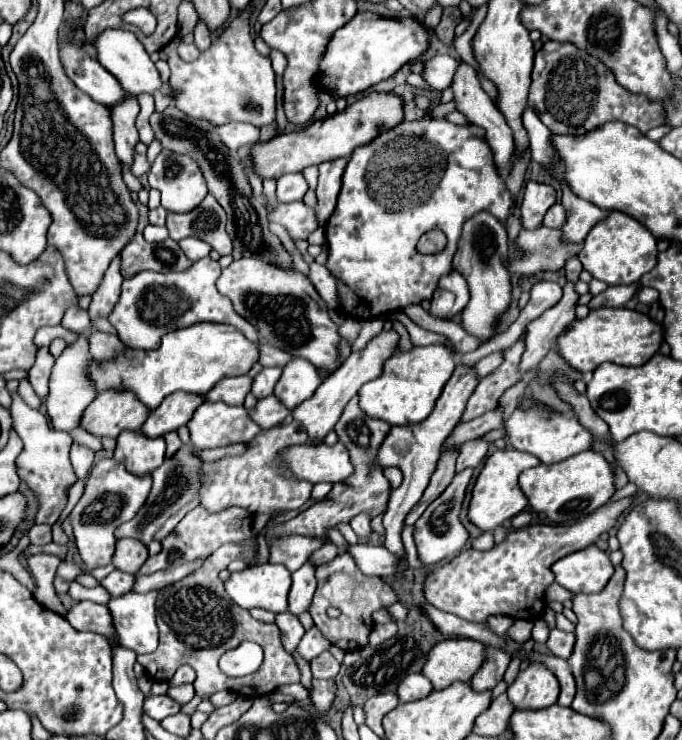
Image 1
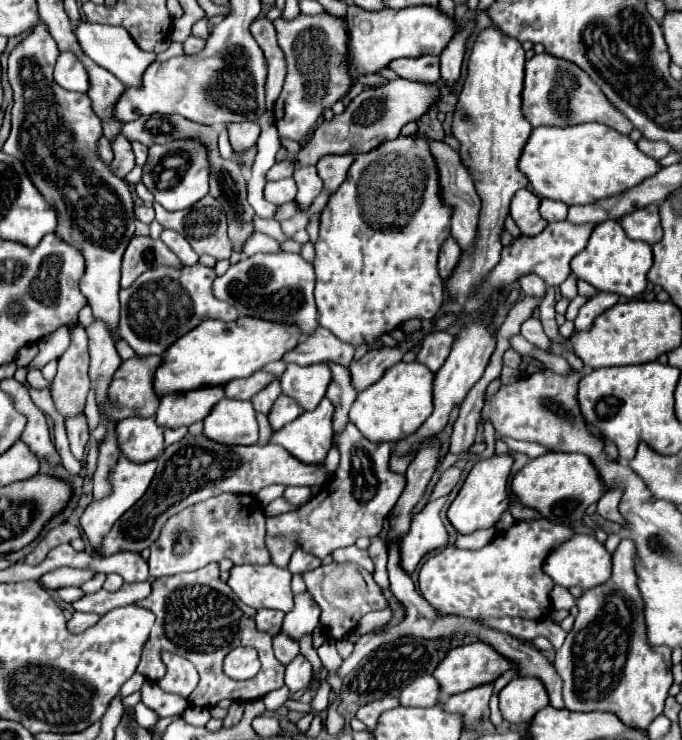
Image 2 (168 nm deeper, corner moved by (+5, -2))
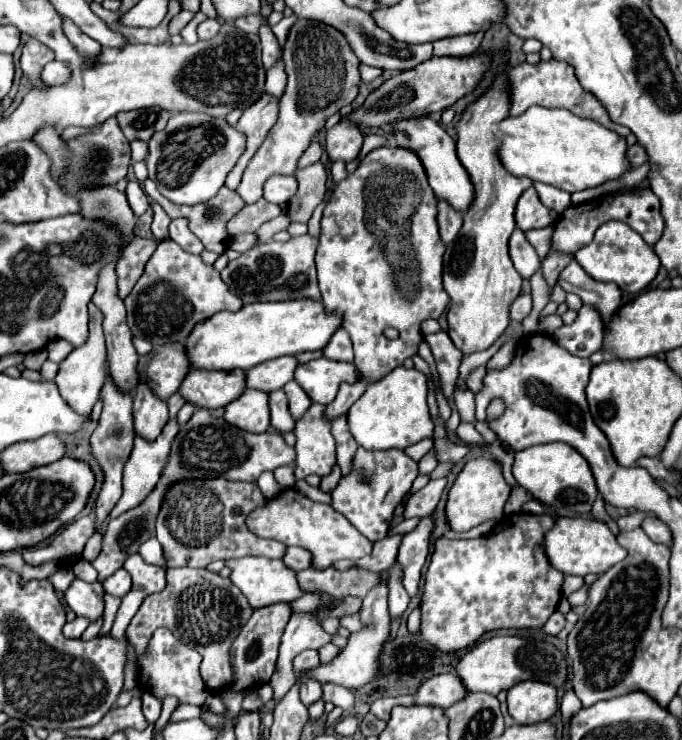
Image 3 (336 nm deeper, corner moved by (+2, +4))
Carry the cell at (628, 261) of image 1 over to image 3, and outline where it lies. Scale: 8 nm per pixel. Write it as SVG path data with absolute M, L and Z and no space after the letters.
M608 221L600 225L592 243L576 251L574 259L592 279L612 281L626 293L640 293L642 289L646 289L650 281L656 277L658 267L660 267L660 261L654 249L622 221Z

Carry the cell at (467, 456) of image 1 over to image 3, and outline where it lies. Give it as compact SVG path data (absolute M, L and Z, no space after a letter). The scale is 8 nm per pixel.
M442 477L442 479L434 479L430 481L426 487L422 487L420 491L416 491L408 503L406 503L406 509L404 509L404 517L410 519L410 517L424 517L424 515L430 515L438 501L440 501L440 495L446 487L448 479Z

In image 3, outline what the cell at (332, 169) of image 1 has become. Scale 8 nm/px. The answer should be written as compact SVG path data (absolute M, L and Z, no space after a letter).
M340 121L338 125L334 125L332 129L326 131L326 155L332 163L336 161L344 161L350 163L358 157L360 149L362 149L362 141L364 135L352 127L346 121Z

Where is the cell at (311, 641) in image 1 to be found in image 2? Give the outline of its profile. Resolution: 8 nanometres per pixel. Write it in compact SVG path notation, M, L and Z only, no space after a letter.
M299 655L293 663L287 665L287 673L285 673L285 685L289 687L291 695L297 693L297 691L303 691L309 687L311 683L311 663Z

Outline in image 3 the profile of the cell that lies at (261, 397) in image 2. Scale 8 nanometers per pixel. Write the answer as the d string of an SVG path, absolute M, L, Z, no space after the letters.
M278 389L278 391L270 391L268 397L270 397L270 417L272 417L272 427L274 427L278 433L292 431L292 429L294 429L294 419L290 417L290 411L288 411L288 399L286 399L286 393L284 393L282 389Z

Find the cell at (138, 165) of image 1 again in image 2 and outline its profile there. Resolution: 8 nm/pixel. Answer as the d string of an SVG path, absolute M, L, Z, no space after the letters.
M117 135L111 141L111 149L113 149L113 161L111 161L109 169L111 169L111 173L115 173L117 177L123 179L135 167L135 155L131 151L131 143L123 135Z

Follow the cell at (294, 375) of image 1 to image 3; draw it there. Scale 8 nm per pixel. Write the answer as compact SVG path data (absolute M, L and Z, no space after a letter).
M314 359L304 365L296 367L294 381L306 391L306 395L314 403L328 405L338 393L338 387L342 381L356 379L356 367L350 363L330 361L330 359Z

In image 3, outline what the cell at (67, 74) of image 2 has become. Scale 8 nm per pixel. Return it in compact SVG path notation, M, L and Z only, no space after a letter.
M50 61L42 71L42 79L48 85L62 85L70 79L70 75L72 75L72 69L64 61Z

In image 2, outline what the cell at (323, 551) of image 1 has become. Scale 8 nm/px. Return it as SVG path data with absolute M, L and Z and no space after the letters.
M297 549L289 561L289 571L291 573L305 573L305 571L311 571L311 569L317 569L321 565L321 561L317 557L313 557L311 553L303 551L303 549Z

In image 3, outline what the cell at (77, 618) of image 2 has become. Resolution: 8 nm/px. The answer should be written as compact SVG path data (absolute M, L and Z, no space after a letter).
M76 617L74 621L70 621L70 623L64 625L64 631L62 631L62 633L64 633L66 637L80 637L80 635L86 631L88 623L90 623L90 619L86 619L86 617Z

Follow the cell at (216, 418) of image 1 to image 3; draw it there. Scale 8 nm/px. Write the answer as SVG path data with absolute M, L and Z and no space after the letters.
M246 389L244 395L226 405L224 421L248 433L264 433L270 425L268 395L264 391Z

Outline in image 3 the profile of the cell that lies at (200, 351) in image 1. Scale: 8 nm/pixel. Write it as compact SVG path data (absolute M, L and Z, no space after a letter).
M294 299L288 303L252 303L240 311L220 311L202 323L196 323L186 339L186 355L190 369L232 371L252 369L264 361L296 355L302 351L318 351L328 343L332 331L340 327L340 317L328 315L320 301Z

